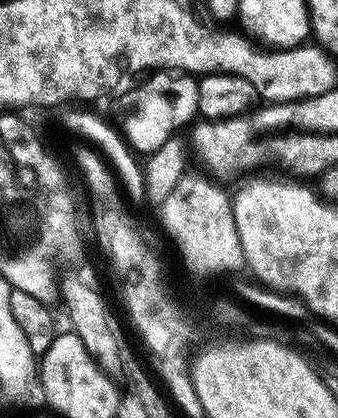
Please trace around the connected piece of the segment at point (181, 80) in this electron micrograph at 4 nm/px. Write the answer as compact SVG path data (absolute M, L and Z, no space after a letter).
M157 71L145 79L142 85L127 90L117 101L116 124L121 136L137 155L152 155L163 147L163 143L178 136L179 129L185 124L188 126L198 116L196 76L180 71Z

